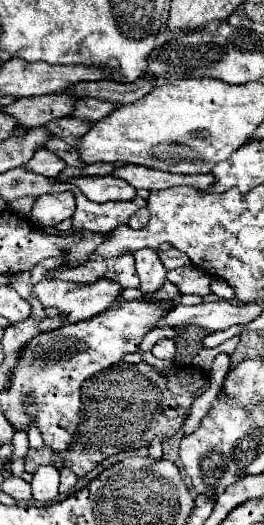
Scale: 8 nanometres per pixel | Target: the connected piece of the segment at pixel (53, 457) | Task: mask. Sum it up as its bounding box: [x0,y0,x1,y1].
[26,361,206,479]

